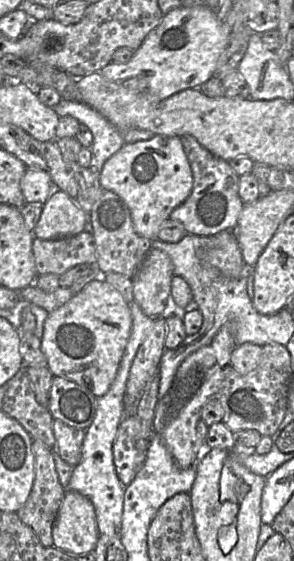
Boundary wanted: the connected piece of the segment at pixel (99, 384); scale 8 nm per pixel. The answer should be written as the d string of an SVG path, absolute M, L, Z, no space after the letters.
M100 275L64 305L48 313L41 338L46 366L53 377L69 379L86 387L96 398L101 397L115 380L131 329L130 305Z

